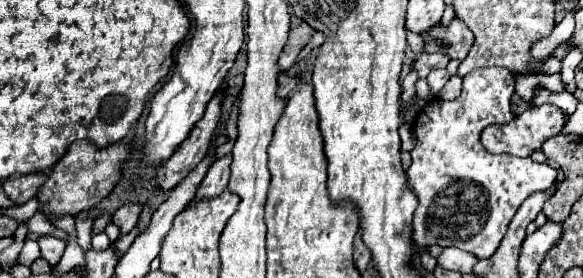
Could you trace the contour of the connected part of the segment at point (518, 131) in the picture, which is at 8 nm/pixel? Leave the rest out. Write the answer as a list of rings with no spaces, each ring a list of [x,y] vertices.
[[[545,104],[545,106],[535,106],[519,114],[513,122],[501,124],[497,130],[483,130],[481,134],[481,144],[493,152],[493,154],[513,154],[513,156],[529,156],[533,150],[541,148],[541,144],[553,136],[557,136],[563,128],[563,118],[561,110],[557,106]]]

